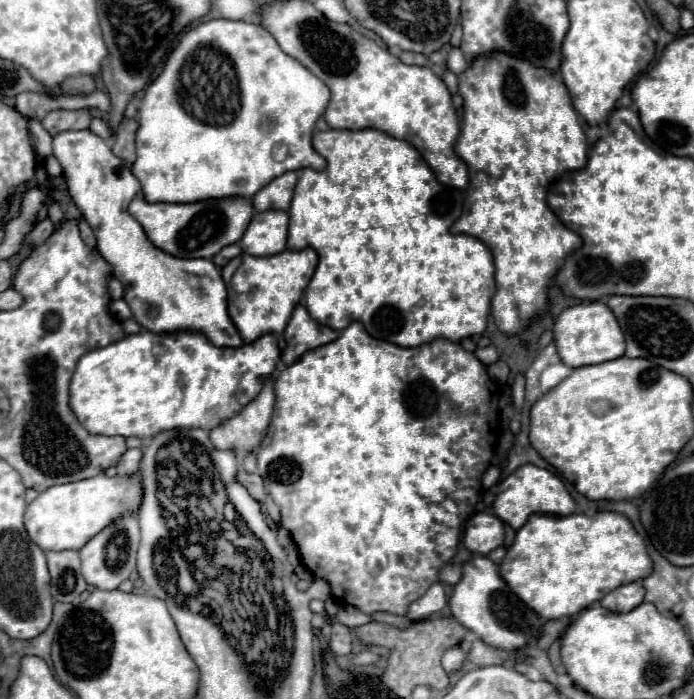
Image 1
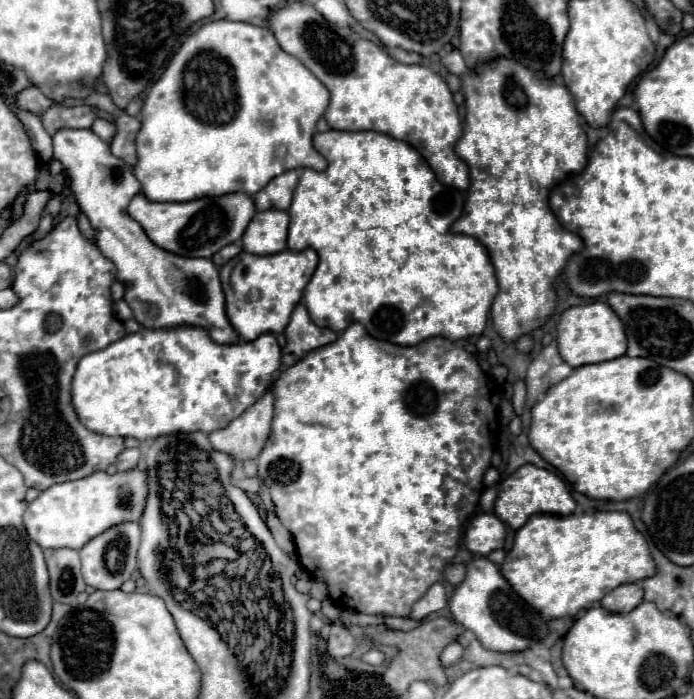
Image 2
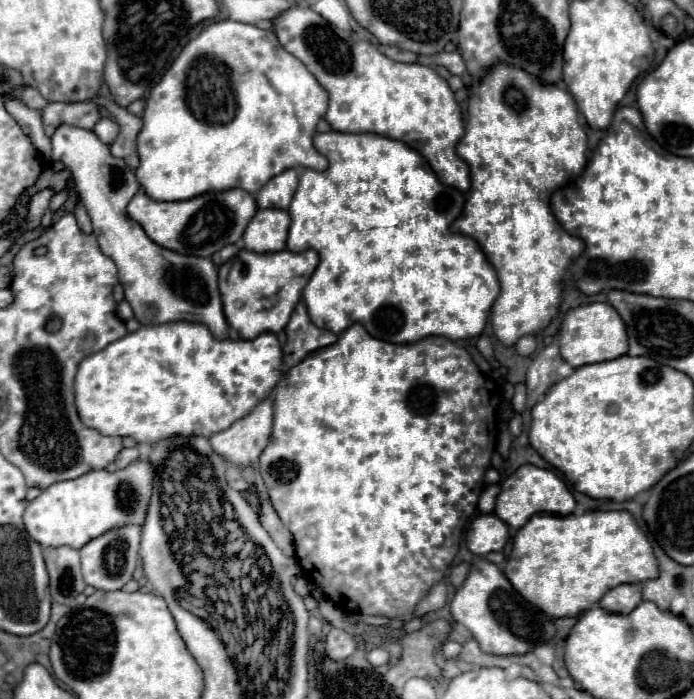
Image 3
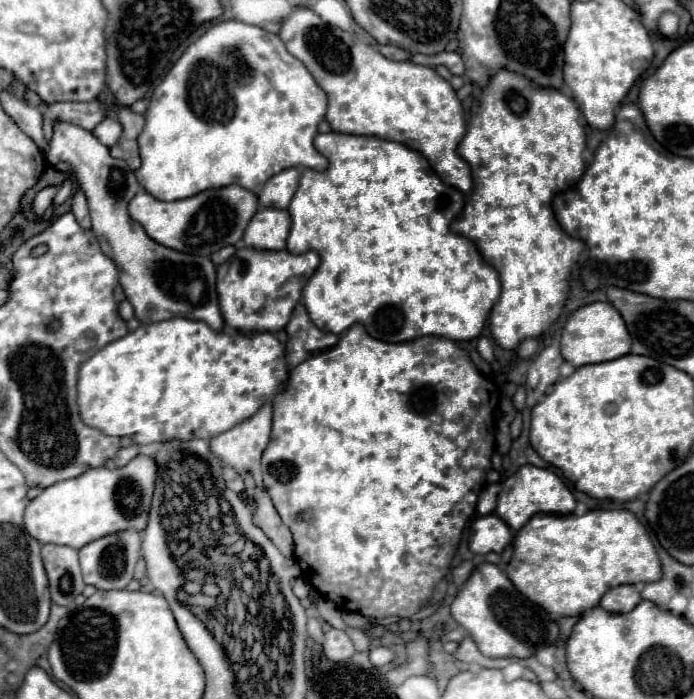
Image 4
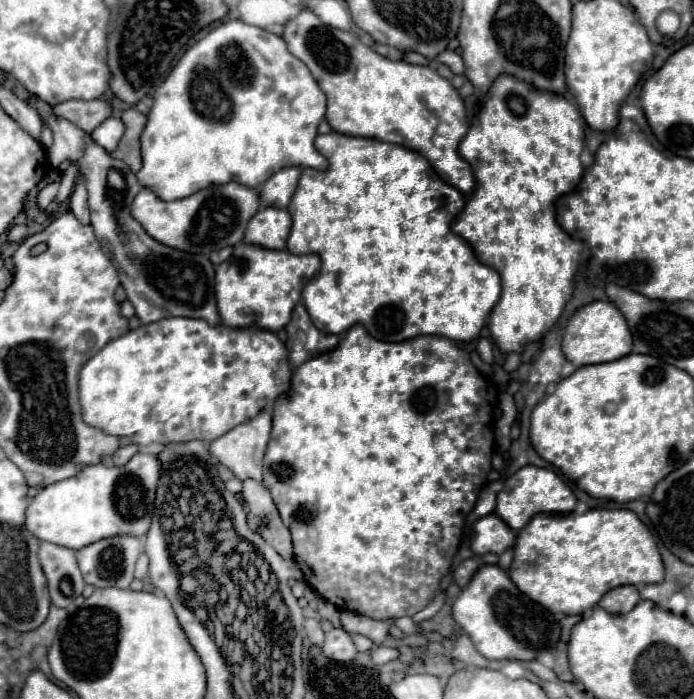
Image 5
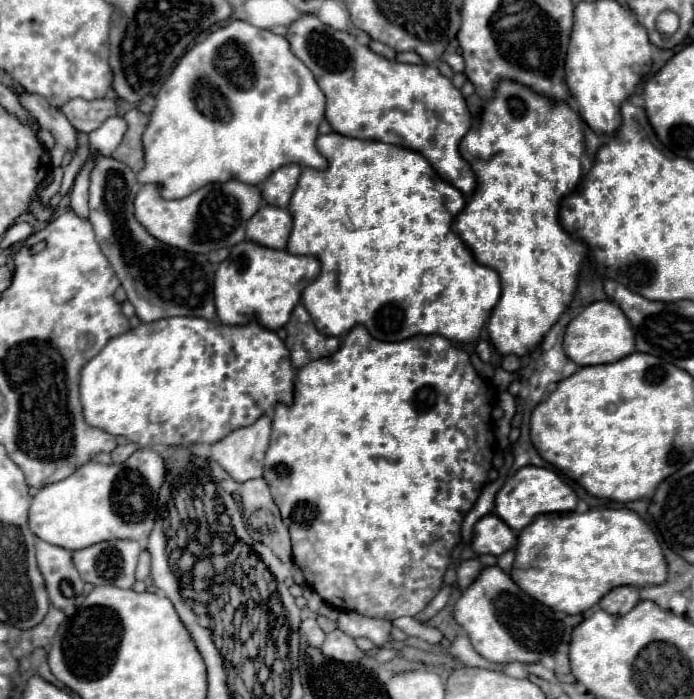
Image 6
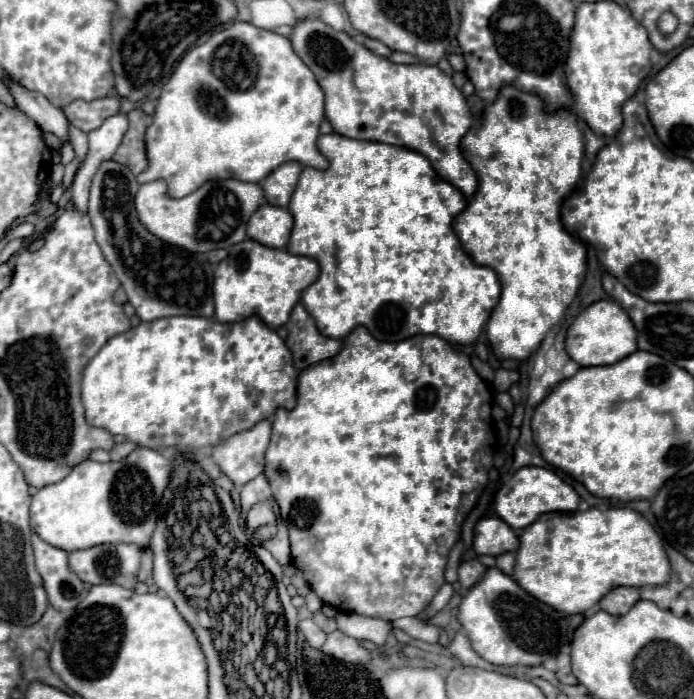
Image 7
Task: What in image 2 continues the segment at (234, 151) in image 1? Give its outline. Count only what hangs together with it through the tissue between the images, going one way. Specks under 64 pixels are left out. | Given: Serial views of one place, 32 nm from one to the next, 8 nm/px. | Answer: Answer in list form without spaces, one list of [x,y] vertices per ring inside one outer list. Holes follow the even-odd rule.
[[[234,20],[208,22],[184,38],[160,80],[146,90],[140,112],[142,128],[136,136],[138,162],[134,166],[134,176],[140,180],[142,192],[148,200],[184,202],[234,192],[252,196],[264,188],[268,180],[284,174],[286,170],[324,170],[326,160],[314,150],[312,136],[328,100],[328,88],[324,88],[324,84],[320,84],[320,80],[316,80],[316,76],[312,76],[300,60],[288,56],[268,28]],[[199,52],[200,60],[192,60],[192,68],[188,68],[187,63]],[[214,52],[228,56],[228,62]],[[200,68],[204,68],[204,72],[200,72]],[[274,70],[278,70],[278,78],[274,78]],[[228,80],[232,80],[232,84],[228,84]],[[216,84],[220,84],[220,88],[216,88]],[[212,88],[222,94],[212,94],[212,100],[208,100],[208,92],[212,92]]]

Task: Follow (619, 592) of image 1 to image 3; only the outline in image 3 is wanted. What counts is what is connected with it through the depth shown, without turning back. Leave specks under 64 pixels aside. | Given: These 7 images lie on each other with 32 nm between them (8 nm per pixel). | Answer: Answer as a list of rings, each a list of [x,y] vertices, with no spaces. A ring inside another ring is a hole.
[[[622,584],[612,588],[602,600],[600,606],[608,612],[628,614],[642,602],[642,588],[638,584]]]

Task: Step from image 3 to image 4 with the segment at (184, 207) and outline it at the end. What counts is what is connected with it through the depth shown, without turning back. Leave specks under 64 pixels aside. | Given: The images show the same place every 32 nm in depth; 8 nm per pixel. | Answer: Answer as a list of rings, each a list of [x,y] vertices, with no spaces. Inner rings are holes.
[[[236,184],[220,190],[204,190],[192,198],[176,202],[160,202],[152,198],[146,190],[140,190],[128,204],[130,216],[138,224],[142,224],[142,228],[148,232],[148,236],[152,236],[152,240],[164,244],[166,248],[198,256],[210,256],[212,252],[228,244],[238,244],[242,240],[244,228],[248,226],[248,220],[256,214],[256,210],[258,210],[256,194]]]

